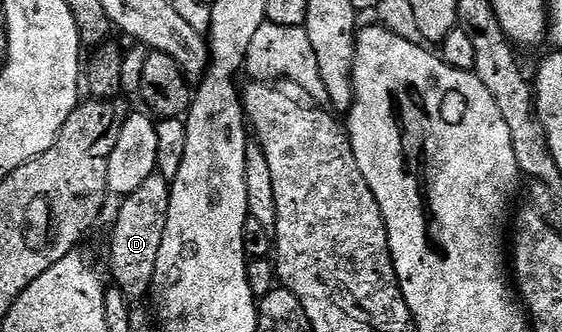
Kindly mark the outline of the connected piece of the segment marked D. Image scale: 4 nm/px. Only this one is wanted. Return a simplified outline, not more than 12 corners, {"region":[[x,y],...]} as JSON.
{"region":[[155,171],[121,198],[110,277],[127,299],[154,288],[170,206]]}

